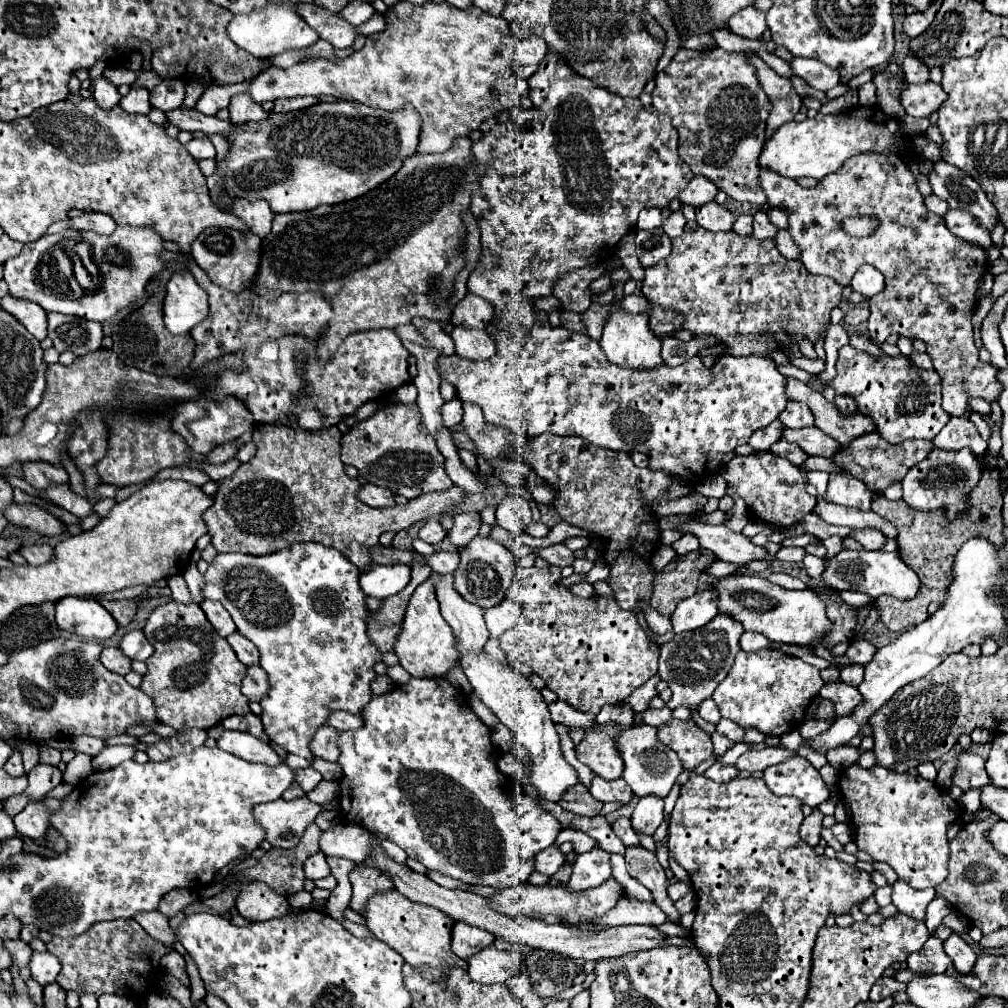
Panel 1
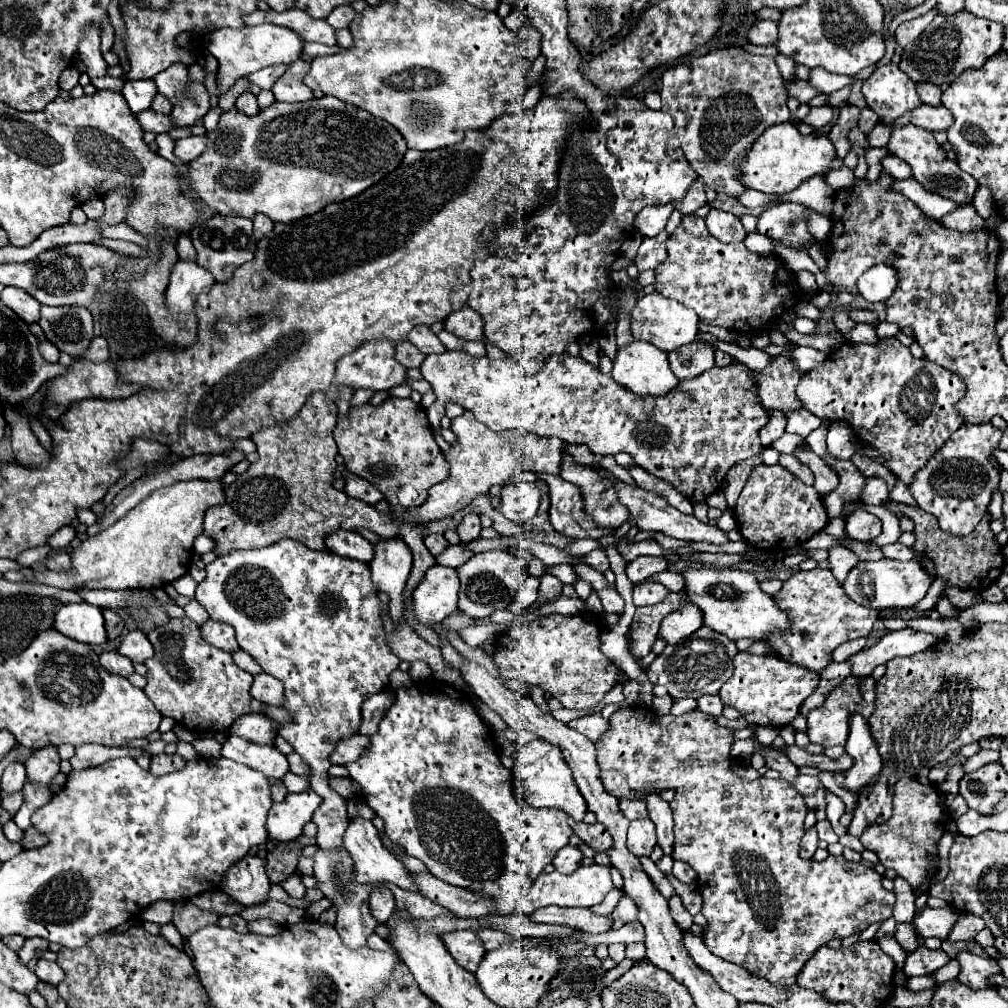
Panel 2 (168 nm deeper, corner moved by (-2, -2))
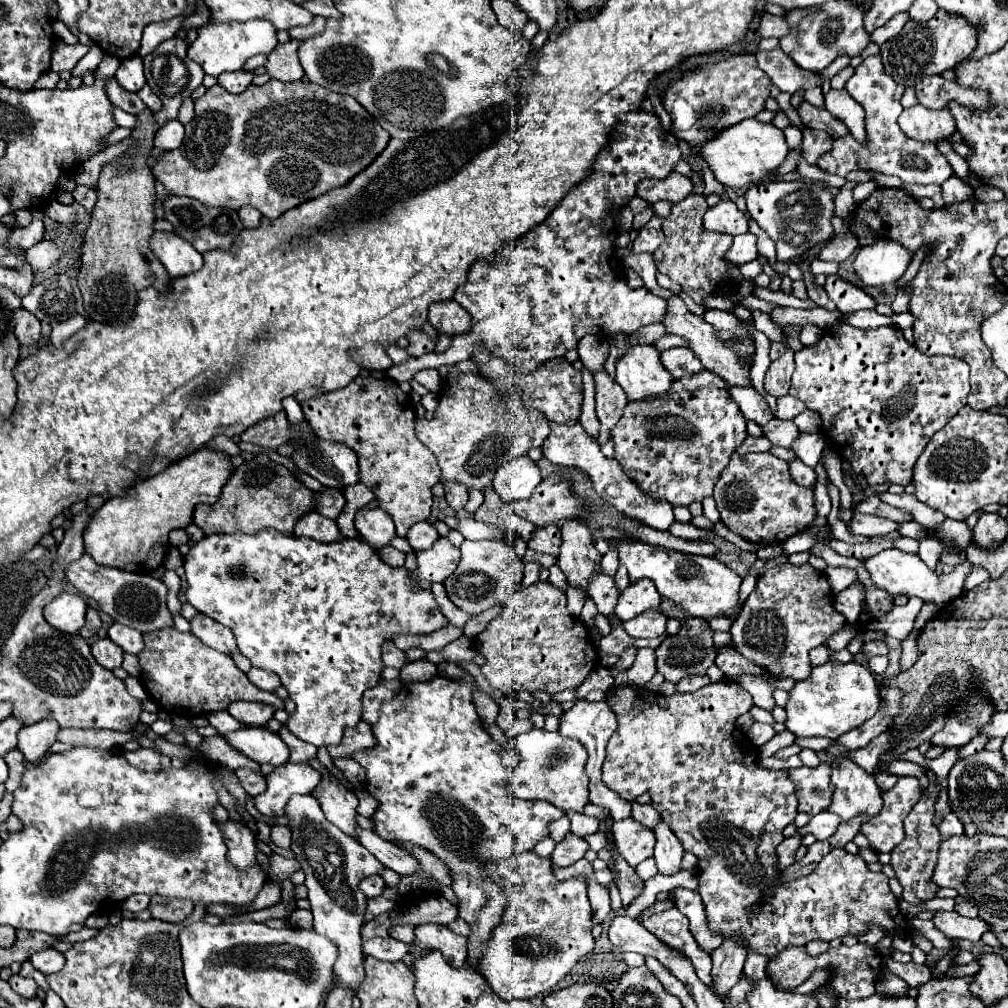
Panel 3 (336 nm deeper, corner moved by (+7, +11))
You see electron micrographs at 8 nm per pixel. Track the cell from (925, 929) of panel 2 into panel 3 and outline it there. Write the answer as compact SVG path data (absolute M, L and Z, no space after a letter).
M938 911L934 915L934 925L950 939L968 939L972 943L980 941L986 931L990 931L990 925L986 921L980 921L978 917L968 919L958 915L956 911Z

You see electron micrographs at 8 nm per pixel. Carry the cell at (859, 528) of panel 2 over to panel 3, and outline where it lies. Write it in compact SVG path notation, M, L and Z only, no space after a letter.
M854 513L850 531L852 535L864 535L864 537L878 537L878 535L888 535L898 529L898 523L876 517L876 515L860 515Z

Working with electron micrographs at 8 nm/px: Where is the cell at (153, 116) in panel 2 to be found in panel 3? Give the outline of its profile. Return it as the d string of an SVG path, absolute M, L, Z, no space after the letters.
M114 77L104 83L104 91L106 91L108 99L110 99L116 107L124 109L126 113L132 113L132 115L134 115L134 113L140 113L140 111L146 109L146 105L140 101L140 97L138 97L136 93L130 93L130 91L122 89Z

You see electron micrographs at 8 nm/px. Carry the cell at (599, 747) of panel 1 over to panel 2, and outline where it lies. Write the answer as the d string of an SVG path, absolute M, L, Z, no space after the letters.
M629 706L629 708L621 708L619 712L615 712L609 718L609 730L605 730L605 734L601 734L601 740L595 742L595 746L597 746L597 764L599 764L599 770L601 770L601 782L603 782L603 786L605 786L605 790L609 794L613 794L617 798L643 798L643 794L649 792L649 790L661 792L661 790L673 788L675 794L670 802L675 836L673 860L687 862L697 872L697 888L699 888L699 892L703 896L701 914L707 918L707 928L703 932L705 946L715 956L723 958L727 962L733 962L737 966L745 966L745 970L749 970L749 974L757 974L757 978L765 978L767 982L781 984L781 986L793 986L797 982L797 974L801 972L801 966L805 966L805 962L815 954L815 950L819 946L827 944L831 938L837 938L837 936L845 938L845 936L849 936L853 932L865 930L873 922L887 920L891 916L891 912L893 912L895 896L893 896L893 892L887 892L881 886L881 876L873 868L867 868L867 866L855 864L855 862L849 864L843 856L829 856L823 862L799 858L799 842L801 842L801 836L805 832L803 822L805 822L805 814L807 814L807 806L805 806L803 796L799 792L795 792L791 788L791 784L785 782L783 778L769 780L769 778L762 776L754 781L746 781L743 778L733 776L729 772L729 762L731 762L729 748L731 748L731 744L733 744L731 730L717 726L715 718L703 714L701 710L693 710L693 712L683 714L683 716L671 716L671 714L661 716L661 714L655 714L655 710L647 708L647 706L643 706L643 708L637 706L637 710Z

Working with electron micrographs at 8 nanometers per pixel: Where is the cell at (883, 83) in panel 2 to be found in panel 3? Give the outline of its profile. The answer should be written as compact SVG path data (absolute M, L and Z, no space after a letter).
M866 57L854 71L854 75L846 83L846 91L864 107L866 111L866 143L858 143L850 133L836 139L834 147L822 155L816 165L822 171L828 171L838 177L846 177L850 171L874 171L874 173L884 173L884 175L894 175L902 179L904 183L938 183L942 185L948 177L954 175L950 163L946 157L938 151L934 143L926 141L914 141L908 139L902 129L898 127L898 117L902 113L900 97L904 93L904 87L894 83L892 77L884 73L880 57Z

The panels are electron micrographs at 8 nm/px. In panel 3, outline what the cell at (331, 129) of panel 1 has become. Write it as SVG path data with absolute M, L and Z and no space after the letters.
M270 79L268 83L264 85L250 85L244 93L240 95L232 95L228 93L224 87L220 85L214 85L210 89L206 89L206 93L194 101L194 117L192 121L186 125L186 137L184 137L184 143L180 149L176 151L168 151L164 155L160 155L152 167L152 175L158 183L162 183L172 195L182 195L182 193L190 193L190 195L184 195L184 197L192 197L208 207L228 207L228 209L234 209L238 211L240 207L244 205L252 205L256 207L264 217L268 219L276 219L280 217L280 213L292 209L292 207L298 207L302 205L304 201L308 199L314 199L318 195L324 195L328 193L330 189L336 189L336 187L342 187L346 185L356 173L360 173L362 169L366 169L376 157L378 153L388 145L390 141L390 135L376 123L376 119L354 99L354 97L342 97L342 95L336 95L334 91L328 91L326 87L318 87L314 83L304 83L304 81L292 81L292 83L284 83L284 81L276 81L276 79Z

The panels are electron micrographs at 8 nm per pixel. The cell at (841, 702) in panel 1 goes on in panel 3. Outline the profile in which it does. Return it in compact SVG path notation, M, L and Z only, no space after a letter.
M840 759L838 763L832 765L832 783L836 785L836 793L832 797L832 807L830 813L840 815L844 821L850 821L858 815L868 815L874 817L882 809L882 793L874 781L874 775L868 775L862 767L858 767L850 759Z

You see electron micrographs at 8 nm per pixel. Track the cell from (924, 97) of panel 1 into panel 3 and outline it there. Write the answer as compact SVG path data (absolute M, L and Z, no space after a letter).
M922 105L904 109L898 123L900 129L916 141L932 141L932 143L948 141L950 135L956 131L954 117L948 109L932 111Z

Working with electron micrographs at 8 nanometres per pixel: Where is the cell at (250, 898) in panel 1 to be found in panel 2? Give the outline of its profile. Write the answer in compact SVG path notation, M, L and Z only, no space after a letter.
M245 856L227 870L225 894L241 906L257 906L269 900L271 882L265 874L265 860Z

